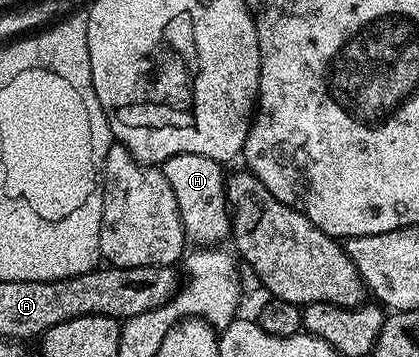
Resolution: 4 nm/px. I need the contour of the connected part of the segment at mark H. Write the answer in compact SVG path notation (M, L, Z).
M176 154L161 165L168 186L172 186L172 194L176 194L176 206L180 210L186 239L198 246L218 246L225 236L227 239L231 235L232 212L226 202L227 177L222 176L222 168L219 161L200 154Z

